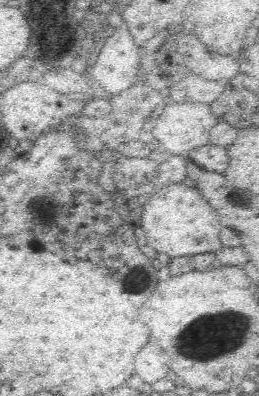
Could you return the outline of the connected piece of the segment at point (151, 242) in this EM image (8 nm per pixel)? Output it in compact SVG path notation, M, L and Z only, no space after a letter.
M182 183L164 187L158 193L153 193L143 208L141 227L144 227L148 239L143 247L151 253L160 251L160 253L168 253L170 257L184 257L206 251L218 251L223 247L218 237L222 231L220 215L216 213L214 207L206 203L206 199L196 189L190 189Z

